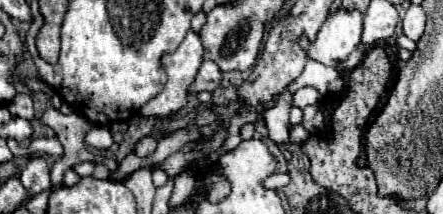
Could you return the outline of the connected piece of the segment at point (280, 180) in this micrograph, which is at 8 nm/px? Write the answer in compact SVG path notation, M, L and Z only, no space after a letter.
M273 173L273 175L265 181L265 187L269 187L269 189L281 189L281 187L285 187L289 181L291 181L289 173Z

